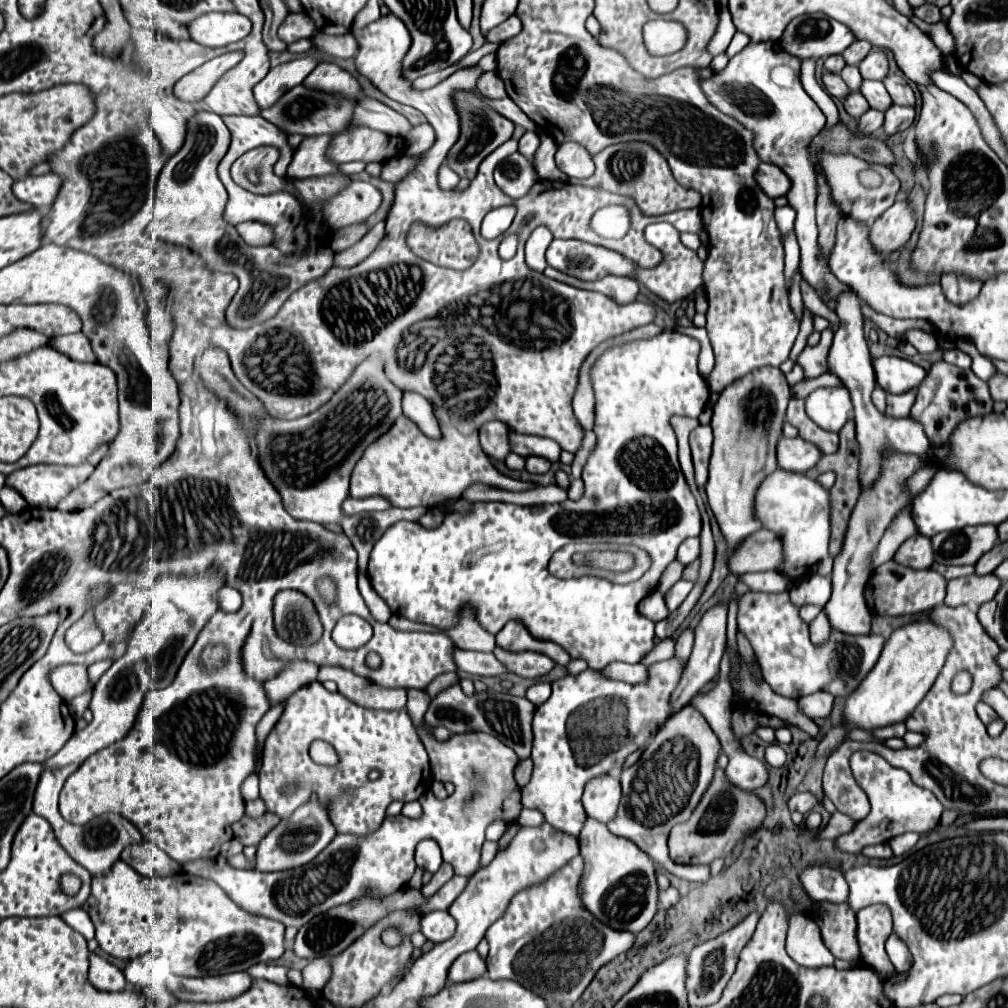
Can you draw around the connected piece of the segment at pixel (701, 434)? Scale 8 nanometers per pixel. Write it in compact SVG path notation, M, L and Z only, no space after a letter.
M699 424L691 432L691 452L693 452L693 464L695 464L695 480L699 490L703 490L707 482L707 466L709 466L709 456L711 456L711 426Z

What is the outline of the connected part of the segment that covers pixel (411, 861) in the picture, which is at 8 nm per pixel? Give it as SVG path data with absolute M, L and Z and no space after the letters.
M419 730L419 736L431 760L433 778L450 781L450 775L459 775L455 792L451 796L447 796L445 800L427 798L427 802L423 802L423 818L411 820L401 814L386 816L383 824L367 836L337 834L321 852L321 856L317 856L317 860L285 872L237 870L231 868L225 858L189 862L183 866L185 872L199 874L217 882L245 912L273 918L283 922L285 926L295 928L301 928L317 914L365 896L367 888L371 888L379 896L397 892L411 880L416 869L415 846L425 838L433 838L438 842L443 861L453 864L455 874L467 878L473 876L479 870L485 828L497 818L501 818L503 822L519 818L521 792L513 778L513 770L519 758L509 746L485 732L457 734L451 736L445 744L437 744L437 740L433 740L425 730Z

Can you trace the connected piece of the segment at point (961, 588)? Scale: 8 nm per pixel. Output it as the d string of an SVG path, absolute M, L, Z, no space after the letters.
M995 574L989 576L963 576L963 578L955 578L947 582L947 596L945 596L945 604L947 606L961 606L961 604L985 604L989 602L995 592L999 590L1001 580Z

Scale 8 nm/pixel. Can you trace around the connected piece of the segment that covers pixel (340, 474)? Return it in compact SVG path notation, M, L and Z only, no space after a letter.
M209 346L205 352L201 352L197 366L203 384L213 394L225 398L229 408L237 410L237 414L253 416L253 440L257 440L259 466L275 484L283 500L283 508L295 520L309 520L317 524L339 522L359 554L359 564L369 562L369 554L375 542L389 526L399 520L417 520L423 514L423 508L389 508L383 512L363 512L359 516L343 516L341 512L341 502L349 496L349 476L357 460L369 442L375 442L379 436L383 436L385 430L389 430L397 420L397 416L401 416L401 390L385 376L381 358L367 356L327 404L323 404L313 414L295 420L279 420L269 416L263 404L235 378L229 358L221 348Z

